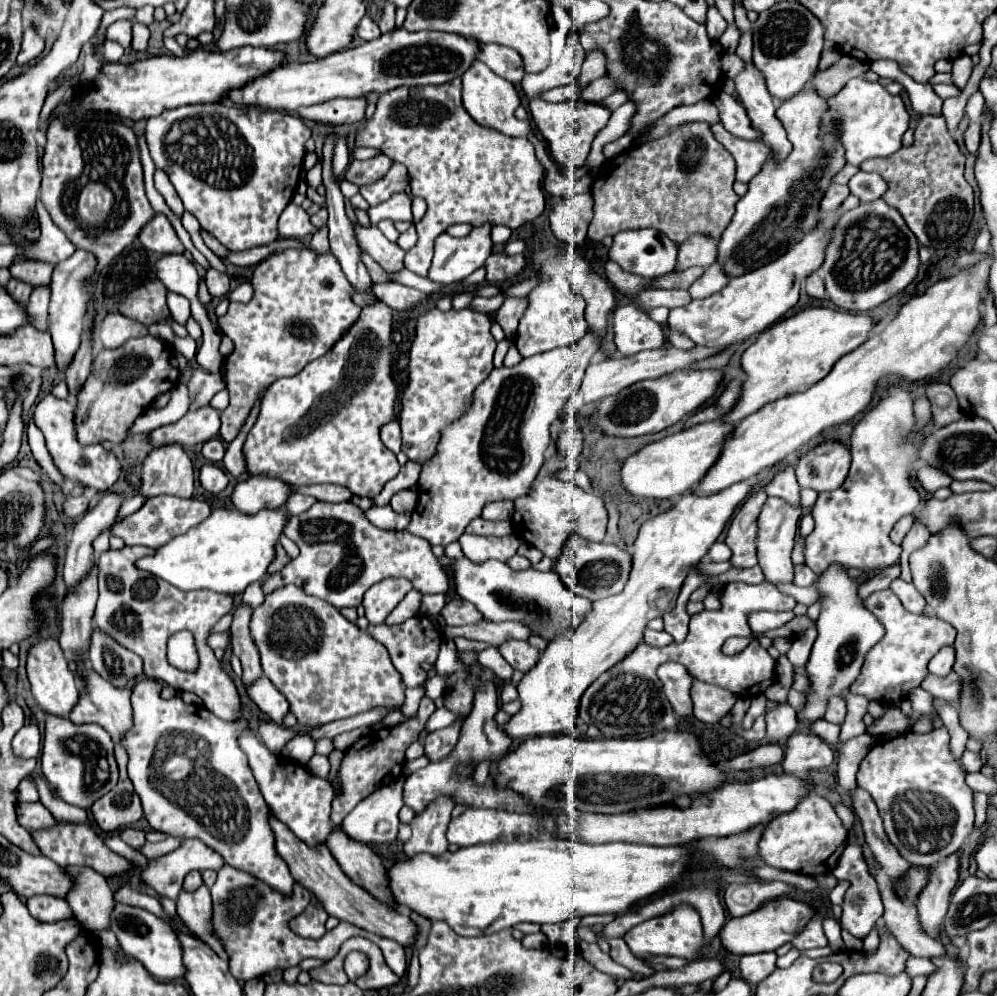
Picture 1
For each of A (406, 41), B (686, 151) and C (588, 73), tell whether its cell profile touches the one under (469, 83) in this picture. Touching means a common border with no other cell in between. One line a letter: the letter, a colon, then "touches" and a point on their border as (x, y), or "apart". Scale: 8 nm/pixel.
A: touches (468, 69)
B: apart
C: apart

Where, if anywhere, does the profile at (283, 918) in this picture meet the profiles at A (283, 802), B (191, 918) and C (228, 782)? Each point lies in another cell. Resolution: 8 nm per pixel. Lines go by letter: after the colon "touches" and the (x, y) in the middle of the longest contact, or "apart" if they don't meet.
A: apart
B: touches (209, 926)
C: touches (260, 879)

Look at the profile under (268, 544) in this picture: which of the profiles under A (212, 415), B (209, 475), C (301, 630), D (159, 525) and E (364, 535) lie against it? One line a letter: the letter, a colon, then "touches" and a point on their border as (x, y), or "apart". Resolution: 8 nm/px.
A: apart
B: apart
C: apart
D: touches (187, 530)
E: touches (286, 525)

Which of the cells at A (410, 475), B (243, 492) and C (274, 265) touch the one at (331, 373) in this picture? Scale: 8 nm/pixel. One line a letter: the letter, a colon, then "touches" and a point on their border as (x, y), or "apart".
A: touches (387, 482)
B: touches (272, 476)
C: touches (313, 360)

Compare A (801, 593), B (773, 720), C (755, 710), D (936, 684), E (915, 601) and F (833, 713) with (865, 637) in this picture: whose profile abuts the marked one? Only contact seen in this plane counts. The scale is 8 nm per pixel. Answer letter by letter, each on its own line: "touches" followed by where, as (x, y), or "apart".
A: touches (820, 591)
B: touches (797, 720)
C: apart
D: apart
E: apart
F: touches (828, 703)

